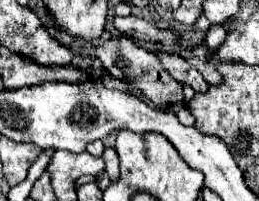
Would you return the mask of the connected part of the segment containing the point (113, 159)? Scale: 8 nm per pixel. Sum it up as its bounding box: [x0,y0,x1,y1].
[103,148,119,184]

